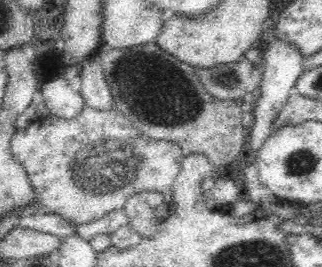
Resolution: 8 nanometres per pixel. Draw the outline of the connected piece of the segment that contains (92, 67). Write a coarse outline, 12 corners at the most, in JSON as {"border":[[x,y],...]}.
{"border":[[100,61],[80,67],[80,93],[85,106],[115,109]]}

